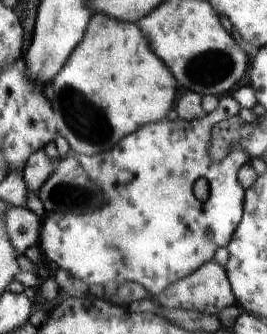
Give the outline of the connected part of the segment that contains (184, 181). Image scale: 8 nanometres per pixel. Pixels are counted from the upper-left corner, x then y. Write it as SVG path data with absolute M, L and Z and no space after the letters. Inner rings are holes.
M225 96L225 98L219 98L217 100L217 108L205 116L201 116L199 120L193 120L193 122L187 122L187 120L165 120L165 122L155 122L155 124L149 124L149 126L141 126L141 130L133 130L133 134L129 134L129 138L121 138L121 142L117 142L117 146L113 146L113 150L107 150L103 154L95 154L95 156L81 156L81 154L73 154L77 164L81 166L81 170L85 172L85 178L89 182L95 182L107 196L109 200L105 200L107 204L101 206L101 210L95 210L95 212L87 212L87 214L65 214L65 212L47 212L47 218L41 222L39 226L39 246L41 246L41 254L55 262L59 270L67 272L69 276L85 282L93 292L99 292L107 282L115 282L117 286L121 286L123 282L135 282L139 286L143 286L143 290L149 294L149 298L157 298L159 294L163 294L169 286L173 286L173 282L181 282L181 278L189 278L189 274L195 274L197 270L201 270L201 266L205 266L205 262L209 262L215 254L215 250L221 246L221 248L227 248L229 242L233 242L233 234L237 232L237 224L241 220L241 214L243 214L243 188L239 186L237 182L237 170L247 162L247 154L241 146L237 144L231 144L227 146L227 156L213 164L209 154L207 154L207 148L209 148L209 138L211 138L211 128L217 124L217 122L229 122L233 118L237 118L241 114L241 106L237 104L237 100L233 100L231 96ZM195 180L207 180L207 188L209 188L209 194L203 196L203 200L199 196L193 196L191 192L191 186Z

